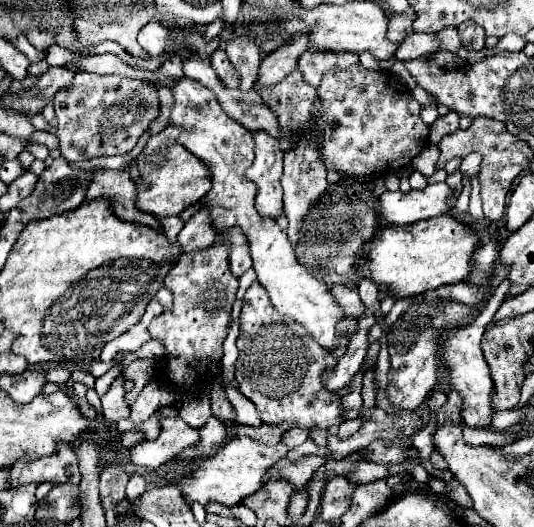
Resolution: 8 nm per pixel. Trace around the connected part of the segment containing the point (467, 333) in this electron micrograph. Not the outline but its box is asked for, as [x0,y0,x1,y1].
[444,280,511,428]

